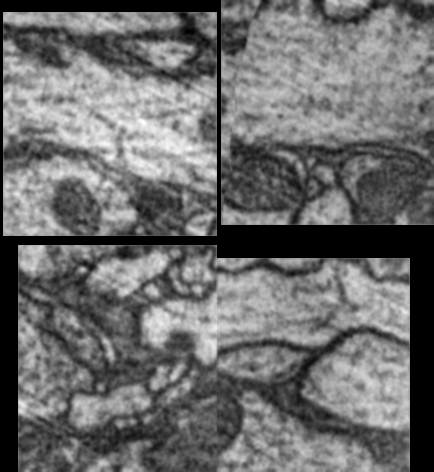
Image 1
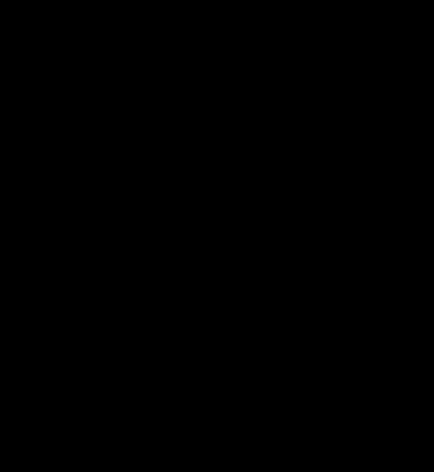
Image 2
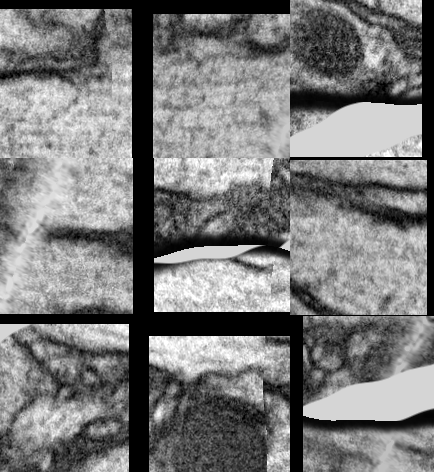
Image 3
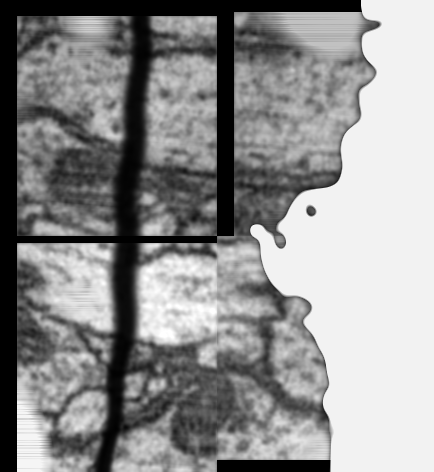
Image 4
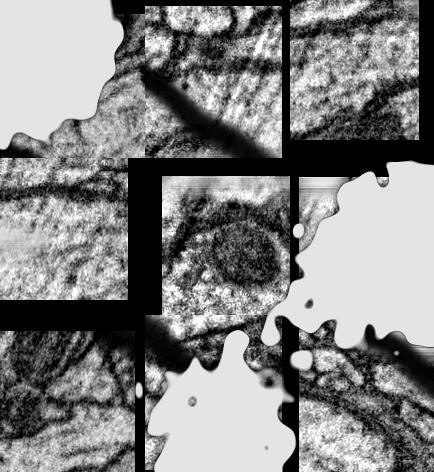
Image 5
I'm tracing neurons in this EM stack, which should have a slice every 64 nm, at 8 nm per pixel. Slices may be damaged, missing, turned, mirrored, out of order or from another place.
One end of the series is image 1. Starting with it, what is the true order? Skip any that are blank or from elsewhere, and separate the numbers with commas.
1, 3, 4, 5

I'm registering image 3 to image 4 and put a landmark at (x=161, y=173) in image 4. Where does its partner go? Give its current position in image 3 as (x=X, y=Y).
(x=176, y=194)

